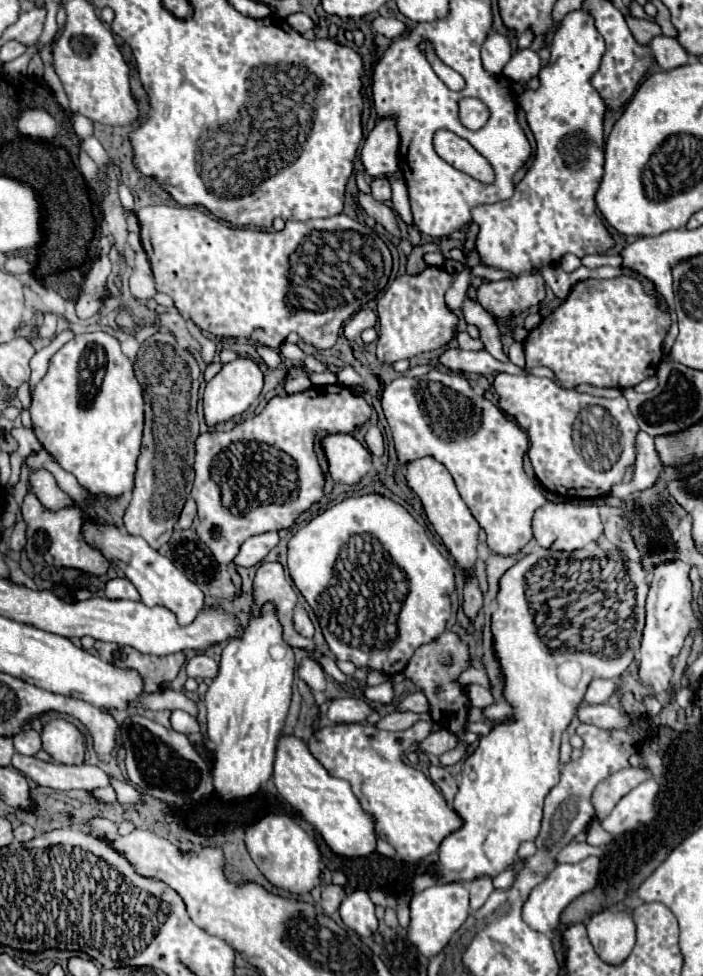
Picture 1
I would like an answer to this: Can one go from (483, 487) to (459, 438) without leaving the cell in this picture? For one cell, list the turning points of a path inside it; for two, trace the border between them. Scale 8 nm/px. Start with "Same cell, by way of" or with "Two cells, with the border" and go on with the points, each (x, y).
Same cell, by way of (470, 477)

